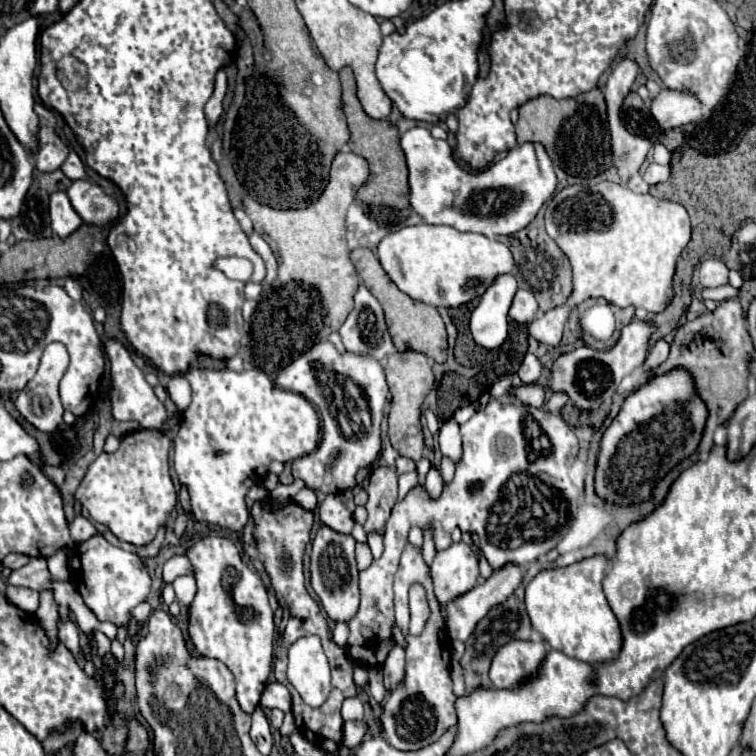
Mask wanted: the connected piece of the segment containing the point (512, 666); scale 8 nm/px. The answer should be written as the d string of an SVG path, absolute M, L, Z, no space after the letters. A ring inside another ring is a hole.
M508 642L498 648L490 664L490 680L496 688L514 688L532 676L546 656L544 642Z

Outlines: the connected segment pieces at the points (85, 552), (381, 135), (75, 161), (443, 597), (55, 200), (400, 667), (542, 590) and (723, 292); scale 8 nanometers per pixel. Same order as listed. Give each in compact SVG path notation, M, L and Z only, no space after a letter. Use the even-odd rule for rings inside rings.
M94 534L90 540L78 544L70 560L70 568L70 580L82 594L86 606L96 614L98 620L110 620L116 626L128 624L130 610L146 600L152 584L140 556L112 546L102 534Z
M342 68L340 72L340 82L342 82L342 110L346 114L348 120L348 130L350 130L350 150L362 158L366 158L366 162L370 164L372 176L370 180L356 192L356 202L364 206L364 210L376 218L376 222L380 226L386 228L394 228L398 224L402 224L408 216L410 216L410 204L408 204L408 174L406 174L406 160L400 148L400 136L398 130L392 122L388 120L374 120L370 116L366 116L366 112L362 110L358 96L356 96L356 82L354 82L354 74L350 68ZM376 154L378 154L378 180L376 180Z
M72 150L66 158L66 162L62 164L62 172L70 178L70 180L80 180L86 176L86 170L84 170L84 164L80 160L80 156Z
M460 540L452 542L446 550L438 550L430 568L434 592L438 602L442 604L442 614L446 616L446 602L476 586L478 558L474 550L464 540Z
M54 192L50 196L50 222L52 222L52 230L60 238L66 238L68 234L80 228L82 218L72 208L66 192Z
M394 644L386 656L386 662L382 664L384 672L384 686L392 690L398 686L404 678L404 648L400 644Z
M592 556L564 568L548 568L534 576L534 580L526 586L524 596L532 628L540 632L554 650L560 650L566 656L588 664L610 662L622 648L618 620L602 592L604 570L604 556Z
M720 286L714 289L704 289L702 292L703 299L711 299L716 302L720 300L726 300L729 298L734 298L739 295L739 290L733 288L732 286Z

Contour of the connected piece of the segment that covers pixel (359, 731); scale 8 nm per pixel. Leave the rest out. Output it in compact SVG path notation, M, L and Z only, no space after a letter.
M354 720L354 722L344 722L344 728L342 728L342 746L354 750L362 740L364 740L364 724Z

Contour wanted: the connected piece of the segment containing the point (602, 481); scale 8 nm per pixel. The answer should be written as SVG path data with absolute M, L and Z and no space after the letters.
M682 366L654 376L630 392L600 440L594 474L596 496L616 506L646 502L666 472L696 452L706 428L706 418L706 402L698 398L690 370L682 370Z

